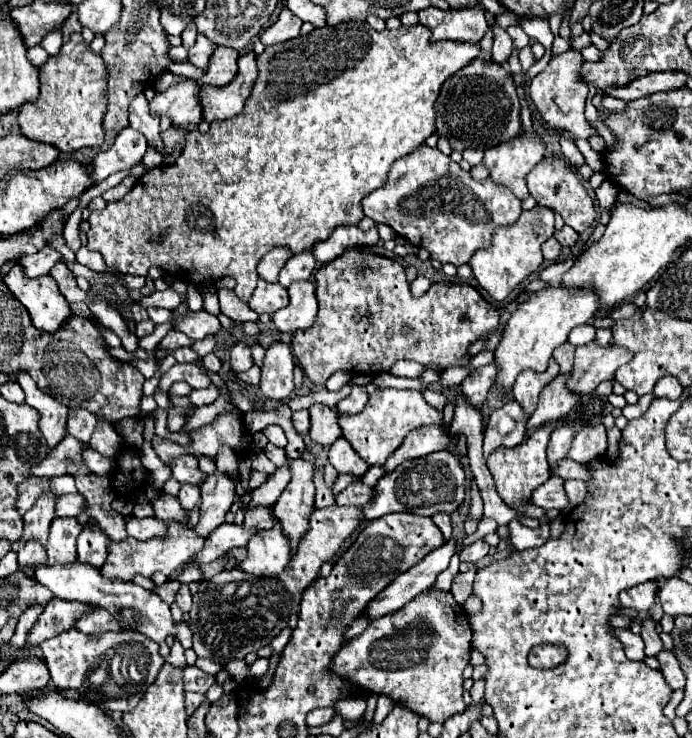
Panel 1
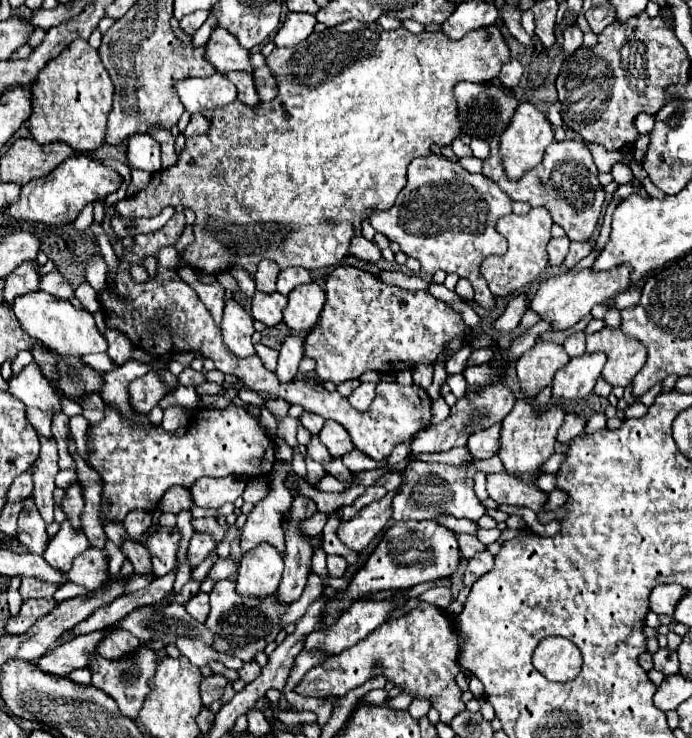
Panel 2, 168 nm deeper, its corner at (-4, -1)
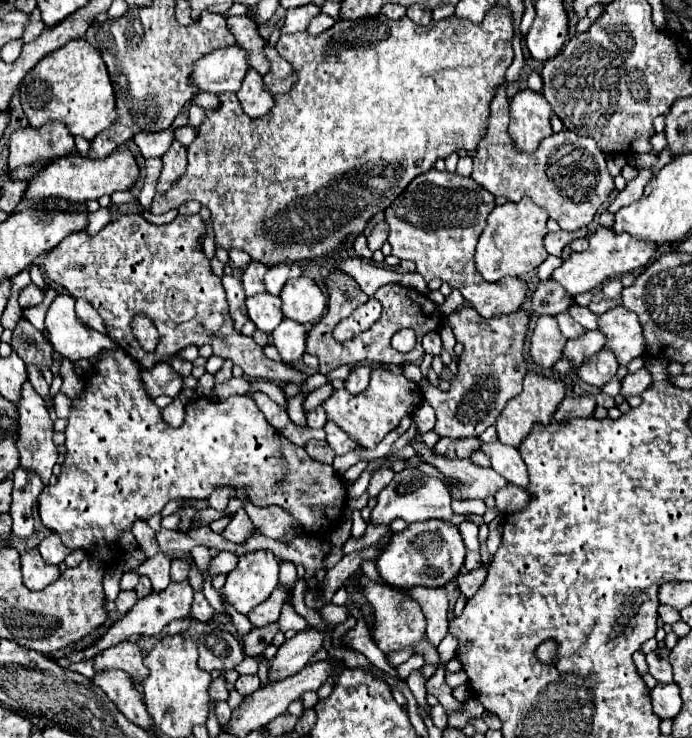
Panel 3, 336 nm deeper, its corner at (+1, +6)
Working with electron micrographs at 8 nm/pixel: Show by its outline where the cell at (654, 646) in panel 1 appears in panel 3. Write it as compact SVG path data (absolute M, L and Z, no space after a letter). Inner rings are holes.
M657 648L651 654L647 654L647 664L649 664L649 674L655 680L659 680L659 684L673 682L673 672L671 672L667 648Z

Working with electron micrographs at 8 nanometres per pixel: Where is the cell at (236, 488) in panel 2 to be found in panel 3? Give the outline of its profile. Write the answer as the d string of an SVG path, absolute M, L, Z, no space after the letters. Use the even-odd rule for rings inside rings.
M229 486L215 488L215 490L213 490L213 494L211 494L211 498L209 498L211 508L215 508L215 510L223 512L223 510L227 508L227 504L229 504L229 496L231 496L231 492L233 492L233 490L229 490Z

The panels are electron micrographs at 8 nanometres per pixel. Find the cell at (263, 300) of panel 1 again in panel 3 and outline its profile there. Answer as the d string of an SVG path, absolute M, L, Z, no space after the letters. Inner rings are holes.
M267 292L247 298L247 310L249 310L249 318L255 322L255 326L267 334L271 334L283 320L281 298L269 296Z

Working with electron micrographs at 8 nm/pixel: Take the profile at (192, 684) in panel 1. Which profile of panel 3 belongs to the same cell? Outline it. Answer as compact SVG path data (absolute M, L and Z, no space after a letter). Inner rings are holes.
M217 678L217 680L213 680L211 682L211 688L209 688L209 694L211 694L211 698L215 700L215 702L221 702L221 700L229 700L229 692L227 692L227 688L225 688L225 680L223 678Z

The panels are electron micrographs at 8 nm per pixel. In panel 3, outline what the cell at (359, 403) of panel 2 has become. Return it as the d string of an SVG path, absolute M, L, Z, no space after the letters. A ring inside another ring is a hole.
M355 366L351 370L351 374L345 378L345 388L351 394L359 394L365 390L365 386L369 384L369 374L371 374L371 366Z

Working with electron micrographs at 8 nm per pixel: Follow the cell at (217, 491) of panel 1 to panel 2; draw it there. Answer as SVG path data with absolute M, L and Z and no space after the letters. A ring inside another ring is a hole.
M194 533L190 539L190 547L188 547L188 555L190 555L190 563L194 563L194 567L198 563L202 563L212 551L216 549L216 541L210 533Z

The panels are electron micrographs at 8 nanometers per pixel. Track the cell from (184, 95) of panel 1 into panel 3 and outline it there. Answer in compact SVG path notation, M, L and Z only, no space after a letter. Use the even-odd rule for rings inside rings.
M237 46L213 50L193 66L193 84L201 92L237 92L249 70L247 52Z

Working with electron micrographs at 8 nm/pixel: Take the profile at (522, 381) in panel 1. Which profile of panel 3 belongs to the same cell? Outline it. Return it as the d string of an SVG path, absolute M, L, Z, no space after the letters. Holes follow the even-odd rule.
M539 316L531 336L531 356L535 364L551 368L563 356L565 342L567 338L561 334L555 316Z

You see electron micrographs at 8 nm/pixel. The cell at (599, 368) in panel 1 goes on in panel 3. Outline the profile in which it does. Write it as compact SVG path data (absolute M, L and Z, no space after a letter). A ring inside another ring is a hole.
M617 306L599 316L599 330L607 336L607 348L613 350L621 366L645 354L645 336L637 314Z

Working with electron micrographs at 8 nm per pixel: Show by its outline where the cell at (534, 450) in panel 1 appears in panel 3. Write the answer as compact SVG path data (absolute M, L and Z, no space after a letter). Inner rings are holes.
M529 372L523 380L523 392L515 398L511 398L505 406L505 410L497 418L497 434L499 440L507 446L517 448L521 440L531 432L533 424L549 424L553 418L555 408L565 398L565 382L555 376L545 376L537 372Z

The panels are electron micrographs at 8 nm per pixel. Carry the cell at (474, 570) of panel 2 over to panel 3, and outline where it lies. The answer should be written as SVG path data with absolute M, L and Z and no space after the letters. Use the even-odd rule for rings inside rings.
M481 566L481 568L473 570L473 572L467 572L467 574L457 576L457 584L459 584L461 594L463 594L467 600L469 600L471 596L475 596L475 592L477 592L479 586L483 584L485 576L487 576L487 568L485 568L485 566Z

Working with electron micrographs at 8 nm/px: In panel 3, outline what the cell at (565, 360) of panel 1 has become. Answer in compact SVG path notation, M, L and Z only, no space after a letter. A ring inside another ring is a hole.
M561 312L561 314L557 314L555 318L557 318L559 328L561 328L561 332L565 334L565 338L579 336L579 334L585 330L585 328L581 328L581 324L577 324L577 322L569 316L569 312Z

